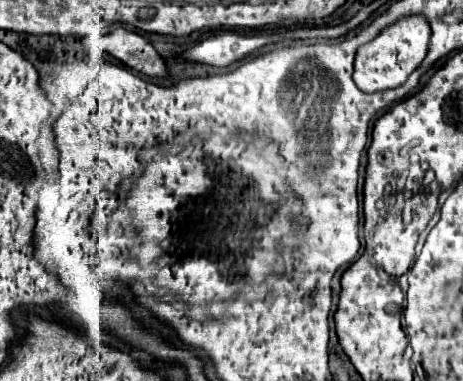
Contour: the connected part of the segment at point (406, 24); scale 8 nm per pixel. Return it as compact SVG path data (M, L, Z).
M404 17L392 27L386 27L372 43L366 43L360 47L354 63L354 83L358 89L364 93L374 93L374 91L384 91L390 87L398 87L406 81L406 77L422 63L426 55L430 39L430 25L426 23L424 17Z

